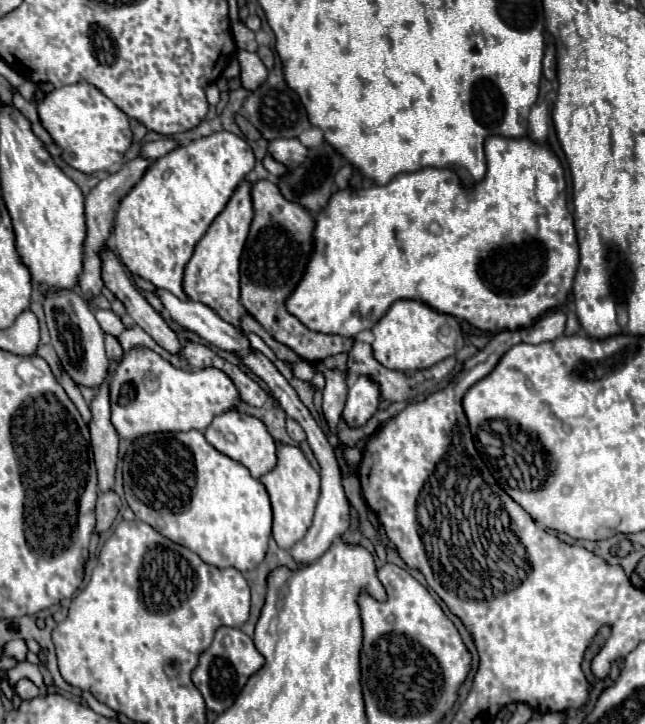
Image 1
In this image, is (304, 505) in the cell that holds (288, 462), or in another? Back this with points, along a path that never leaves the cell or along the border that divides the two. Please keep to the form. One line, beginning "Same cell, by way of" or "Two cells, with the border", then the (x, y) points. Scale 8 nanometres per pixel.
Same cell, by way of (293, 480), (302, 500)

